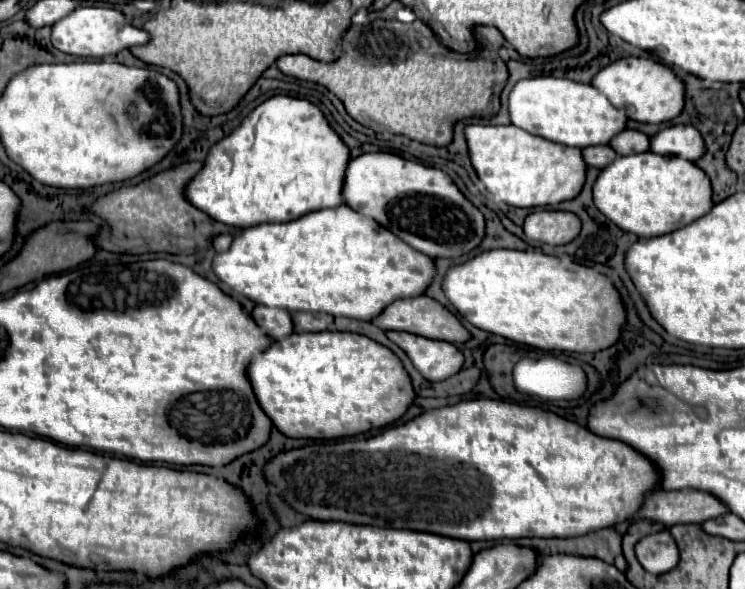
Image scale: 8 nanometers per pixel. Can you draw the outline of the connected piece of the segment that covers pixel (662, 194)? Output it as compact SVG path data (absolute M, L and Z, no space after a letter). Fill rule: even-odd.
M652 151L618 157L604 167L594 183L596 207L620 229L642 239L672 233L704 217L712 209L712 185L708 175L692 161L682 157L664 157Z

